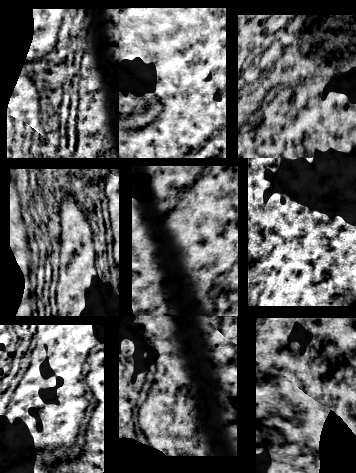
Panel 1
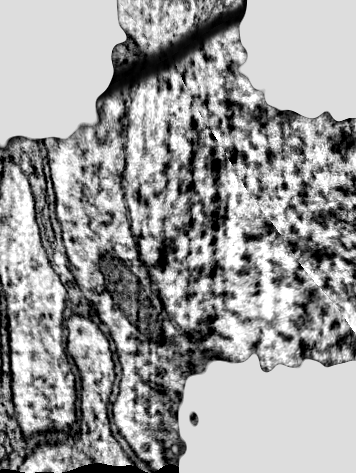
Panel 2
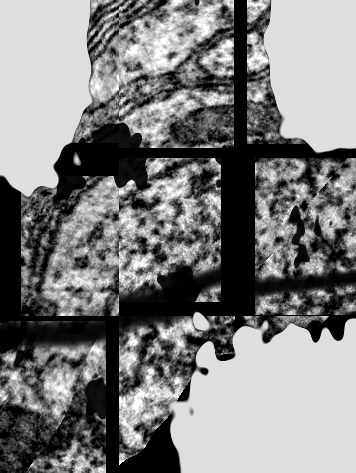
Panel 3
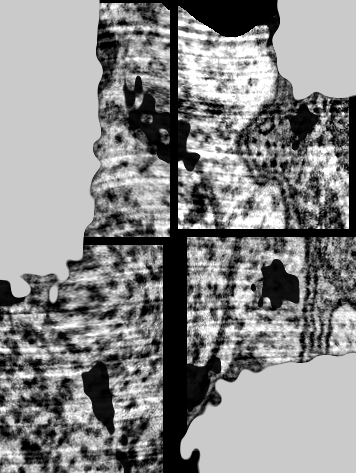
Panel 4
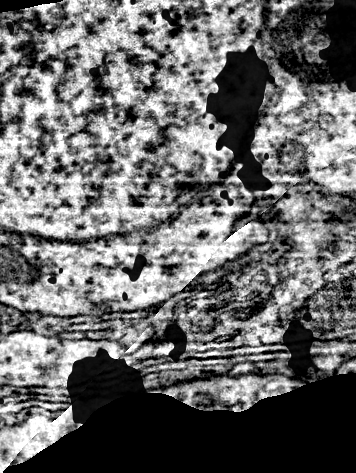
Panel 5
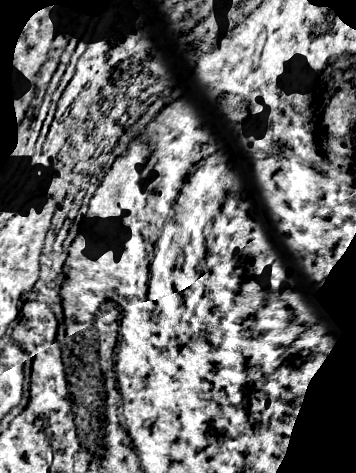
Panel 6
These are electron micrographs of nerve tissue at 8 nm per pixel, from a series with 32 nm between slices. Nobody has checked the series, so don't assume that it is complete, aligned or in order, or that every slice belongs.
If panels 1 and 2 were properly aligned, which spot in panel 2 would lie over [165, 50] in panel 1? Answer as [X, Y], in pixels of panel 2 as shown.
[150, 24]

